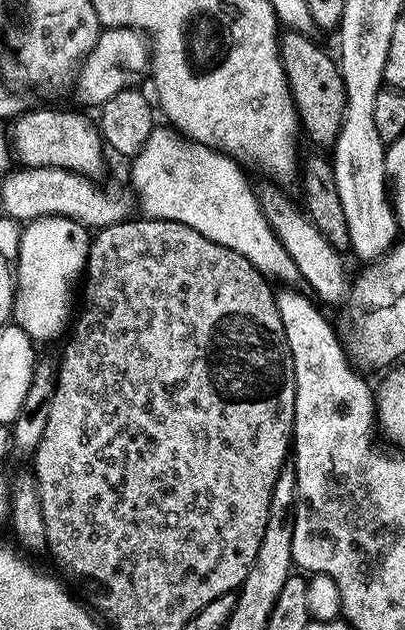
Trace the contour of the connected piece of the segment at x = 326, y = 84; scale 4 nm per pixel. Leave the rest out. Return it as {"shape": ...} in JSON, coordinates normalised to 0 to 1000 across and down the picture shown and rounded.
{"shape":[[[701,52],[694,60],[694,97],[756,208],[760,203],[788,230],[817,235],[835,222],[847,181],[854,178],[854,135],[840,100],[825,90],[817,94],[783,68],[765,67],[763,62],[768,60],[756,52]]]}

